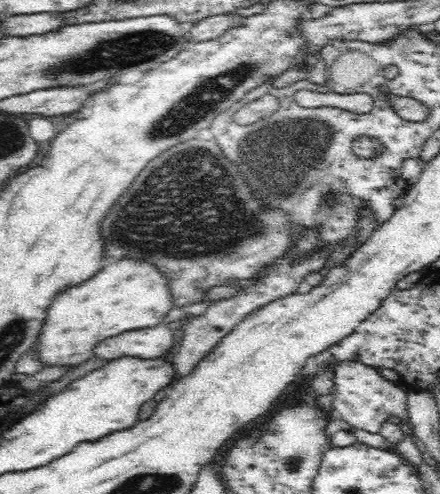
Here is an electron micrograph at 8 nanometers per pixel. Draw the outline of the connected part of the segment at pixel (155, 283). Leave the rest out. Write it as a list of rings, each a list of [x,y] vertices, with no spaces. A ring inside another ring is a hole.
[[[119,259],[93,273],[89,279],[67,285],[63,291],[53,295],[43,309],[43,321],[39,323],[41,329],[35,331],[28,353],[35,356],[37,365],[41,367],[78,365],[91,357],[94,347],[103,339],[129,329],[161,323],[173,307],[167,279],[157,273],[157,269],[147,263]]]

